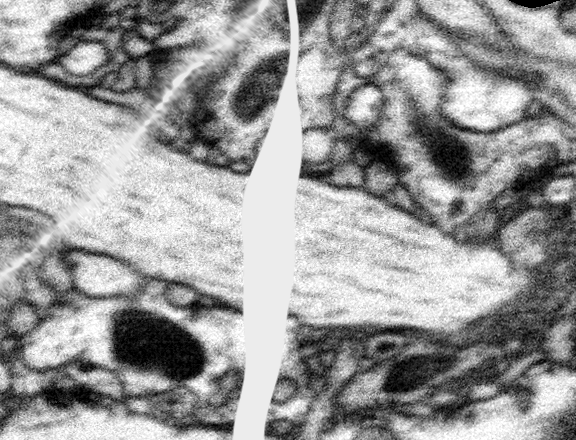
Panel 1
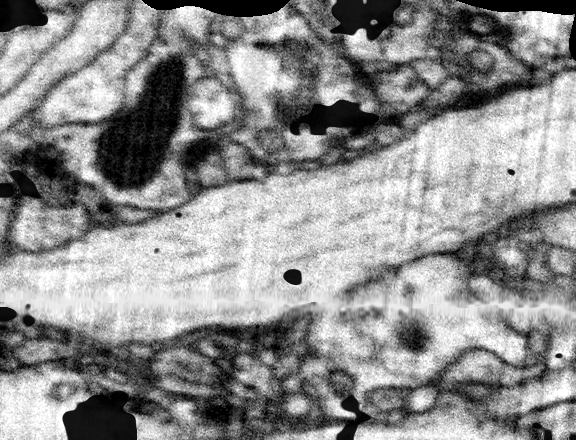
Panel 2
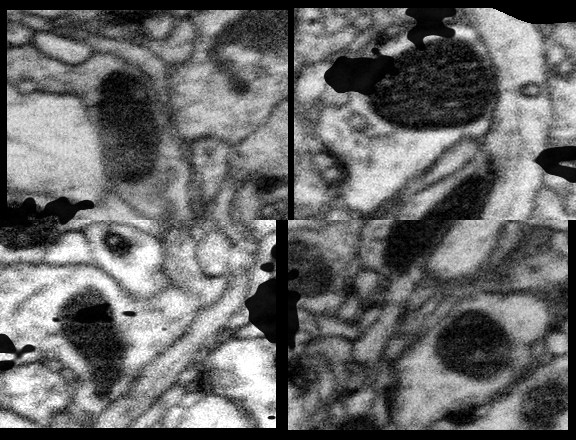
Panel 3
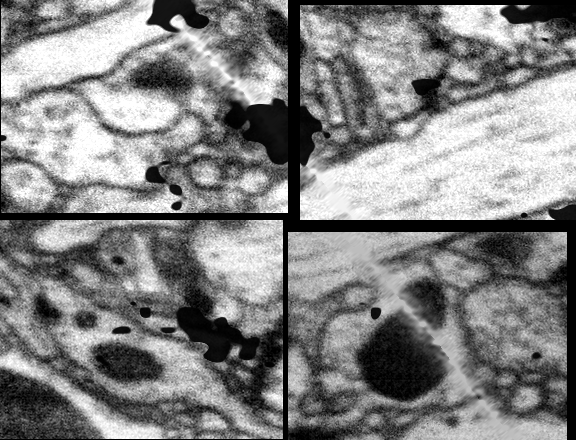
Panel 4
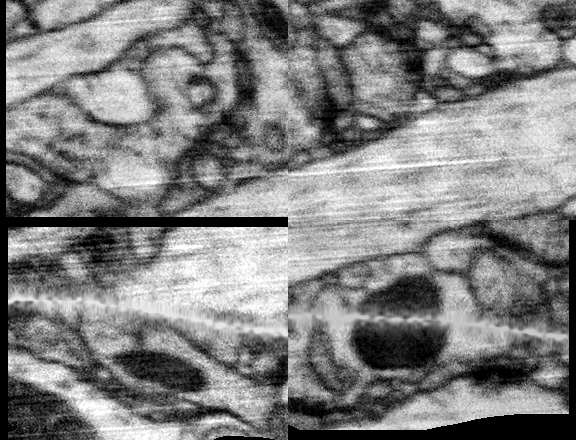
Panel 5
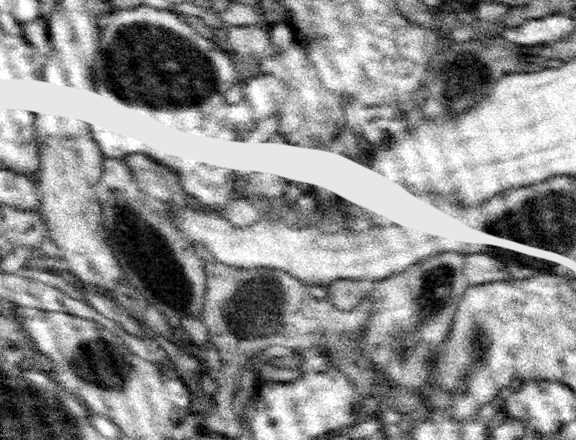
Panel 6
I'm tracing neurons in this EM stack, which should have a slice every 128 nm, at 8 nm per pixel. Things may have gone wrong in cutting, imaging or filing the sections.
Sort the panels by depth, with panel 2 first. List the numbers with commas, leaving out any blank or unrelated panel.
2, 1, 5, 4, 6, 3

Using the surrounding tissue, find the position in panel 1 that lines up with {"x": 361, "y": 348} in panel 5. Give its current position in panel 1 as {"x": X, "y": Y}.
{"x": 192, "y": 363}

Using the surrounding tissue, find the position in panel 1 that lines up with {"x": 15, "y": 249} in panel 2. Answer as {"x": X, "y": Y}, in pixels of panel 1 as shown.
{"x": 566, "y": 255}

